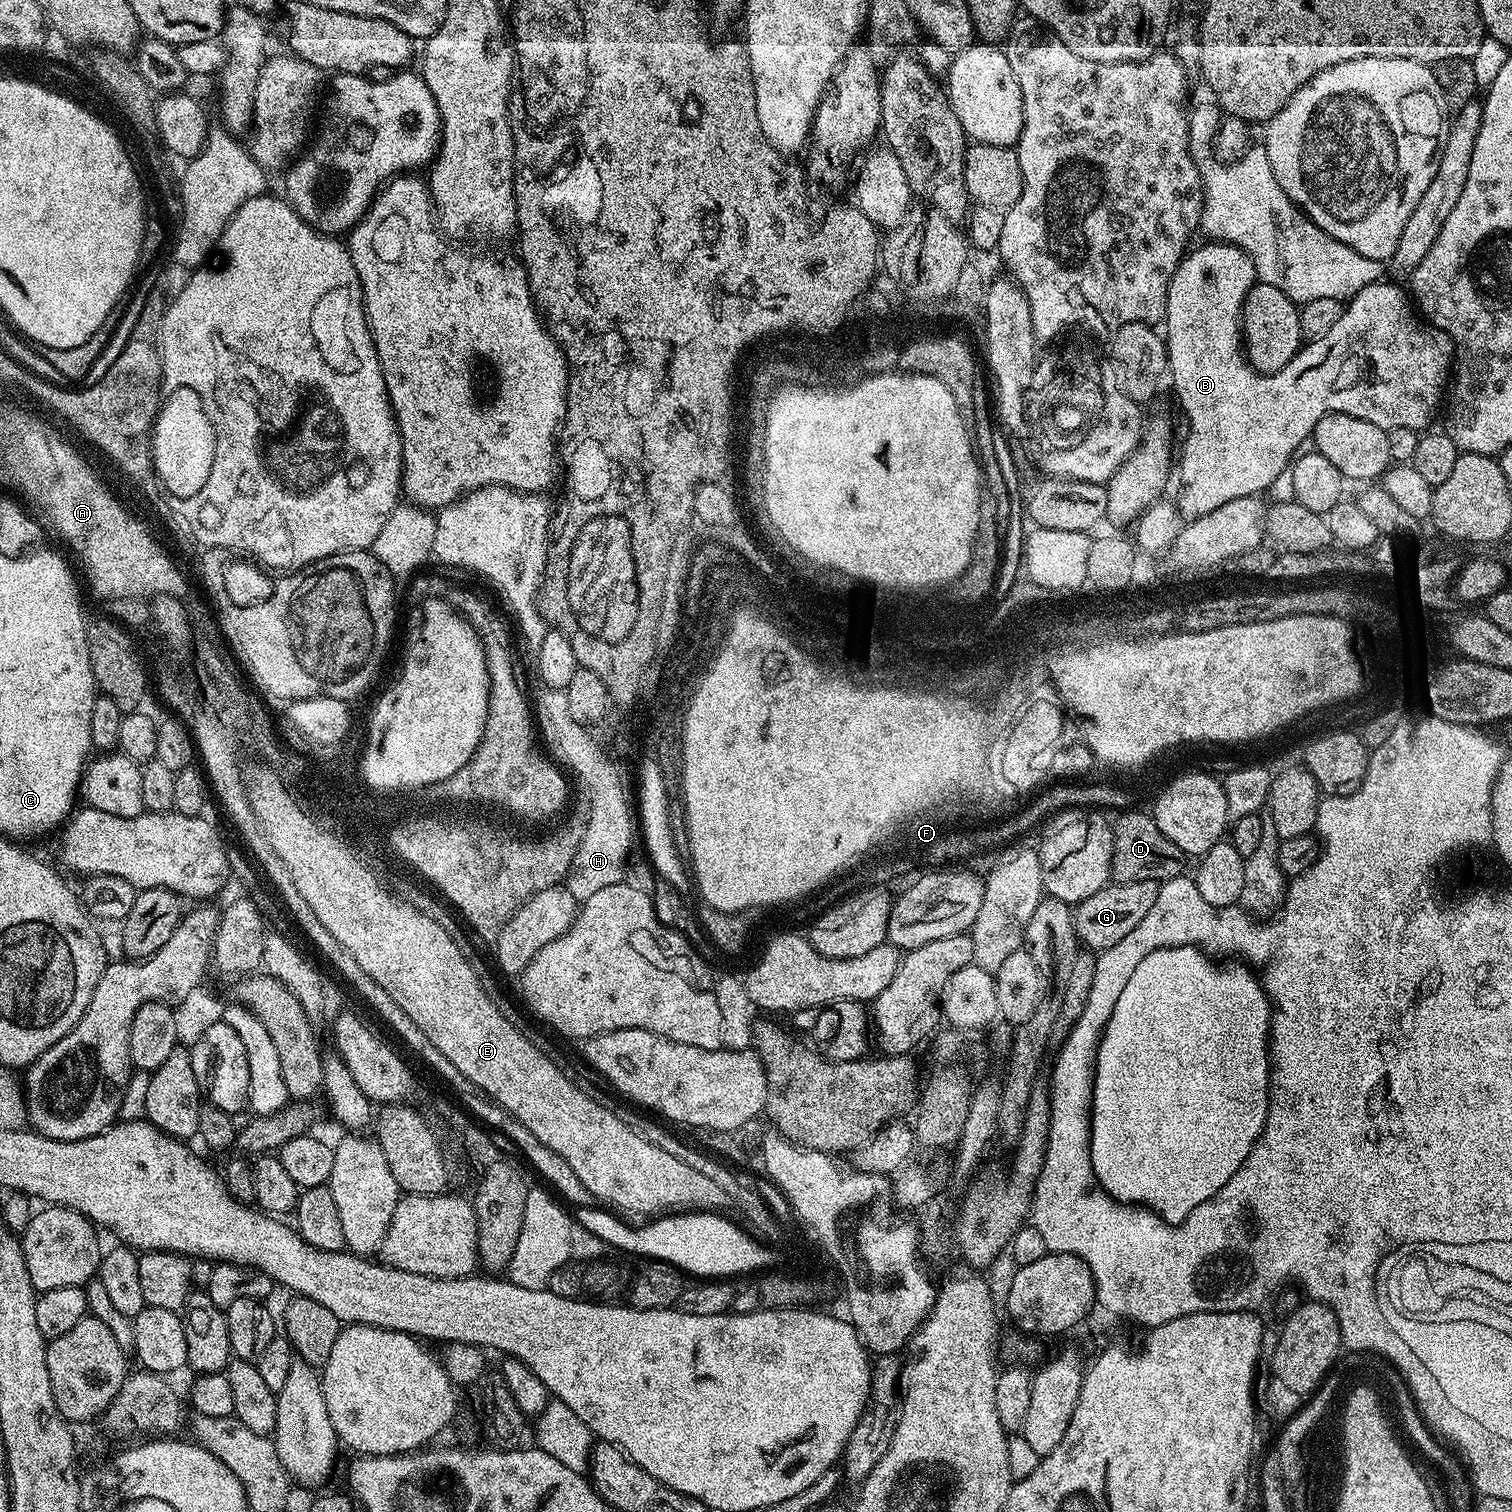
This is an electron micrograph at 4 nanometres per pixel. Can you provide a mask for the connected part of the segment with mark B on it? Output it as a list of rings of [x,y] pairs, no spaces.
[[[1204,242],[1201,248],[1193,247],[1181,260],[1180,265],[1174,270],[1174,278],[1170,278],[1168,287],[1168,301],[1166,314],[1162,321],[1163,331],[1166,333],[1166,347],[1168,349],[1167,375],[1172,376],[1172,388],[1180,399],[1180,408],[1188,419],[1188,433],[1184,436],[1184,449],[1178,452],[1178,468],[1180,464],[1180,497],[1175,497],[1174,503],[1185,521],[1196,520],[1202,514],[1210,514],[1210,510],[1218,510],[1225,502],[1234,498],[1242,498],[1249,494],[1267,493],[1270,482],[1282,474],[1282,470],[1290,467],[1294,457],[1301,451],[1300,436],[1311,437],[1314,426],[1324,416],[1331,412],[1350,414],[1350,418],[1362,418],[1362,422],[1374,422],[1374,426],[1385,430],[1401,428],[1420,432],[1427,429],[1436,412],[1436,407],[1441,407],[1446,396],[1446,385],[1450,380],[1450,373],[1454,368],[1454,349],[1452,339],[1440,328],[1433,328],[1418,315],[1417,309],[1410,303],[1410,296],[1396,284],[1377,282],[1358,290],[1358,294],[1347,301],[1338,322],[1332,329],[1316,339],[1309,339],[1297,352],[1296,357],[1282,370],[1277,372],[1258,372],[1246,359],[1244,342],[1242,339],[1242,317],[1244,314],[1244,300],[1250,294],[1252,285],[1257,283],[1254,262],[1246,255],[1244,249],[1223,242]]]

